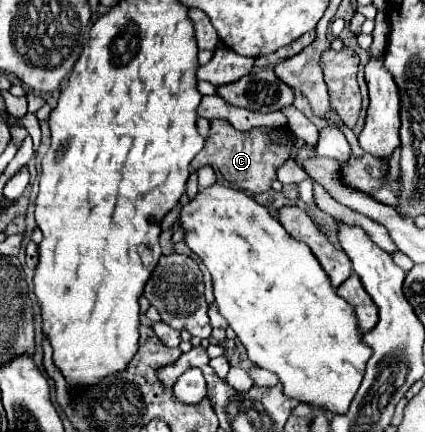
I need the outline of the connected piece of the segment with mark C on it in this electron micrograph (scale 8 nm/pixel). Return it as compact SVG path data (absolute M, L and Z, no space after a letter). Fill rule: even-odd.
M212 120L210 122L210 136L202 152L192 160L192 168L198 170L206 164L218 168L222 176L240 190L250 194L262 194L272 188L276 180L276 170L288 160L290 144L288 142L272 142L272 130L268 128L254 128L250 132L238 132L228 120Z

